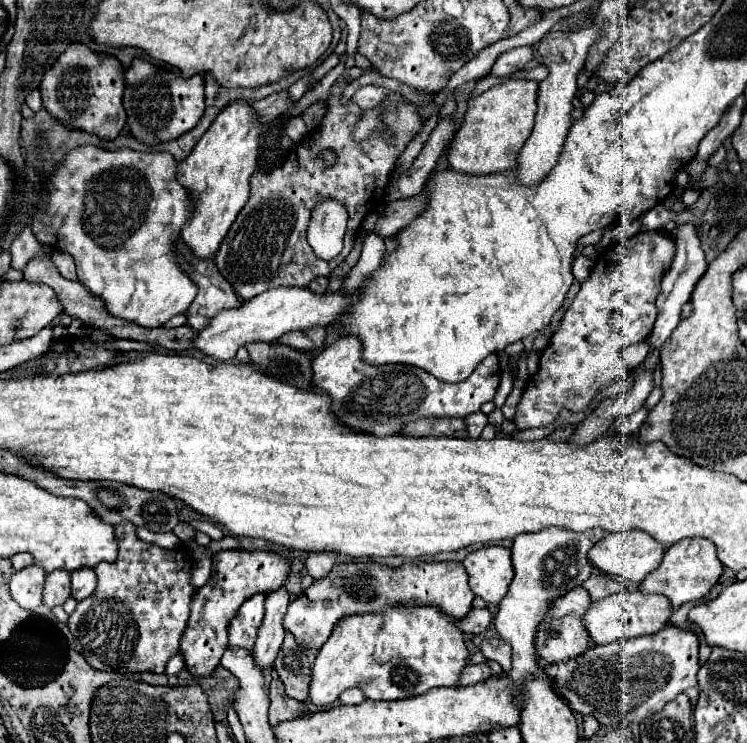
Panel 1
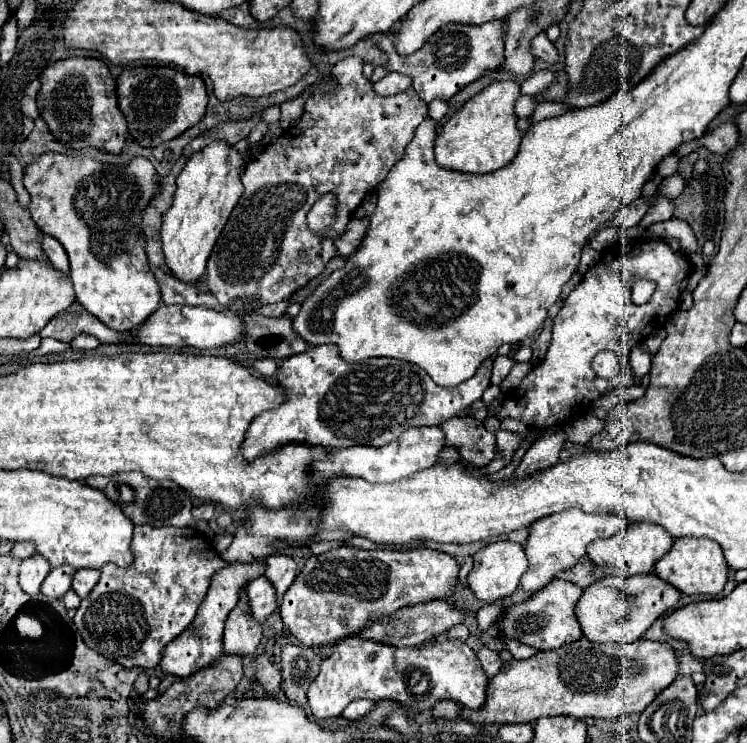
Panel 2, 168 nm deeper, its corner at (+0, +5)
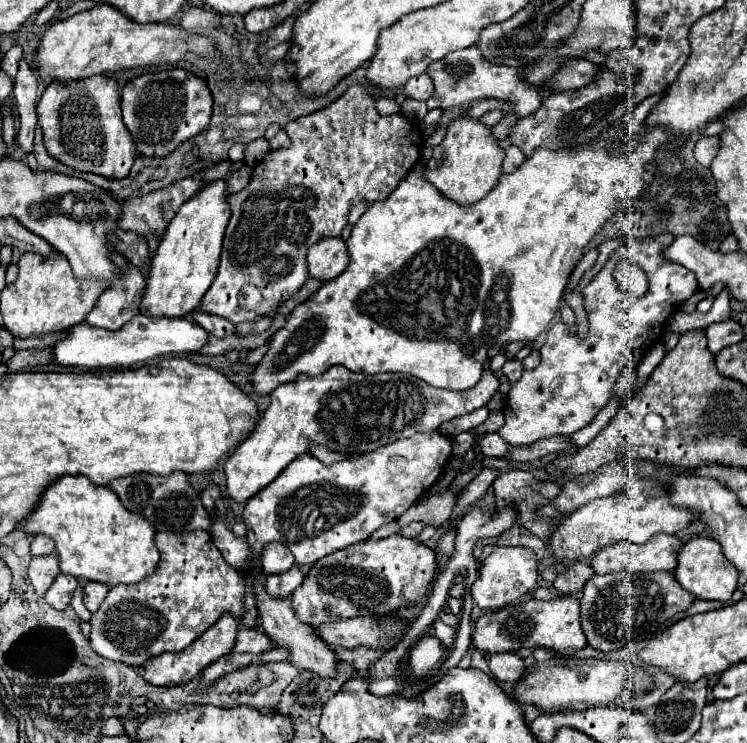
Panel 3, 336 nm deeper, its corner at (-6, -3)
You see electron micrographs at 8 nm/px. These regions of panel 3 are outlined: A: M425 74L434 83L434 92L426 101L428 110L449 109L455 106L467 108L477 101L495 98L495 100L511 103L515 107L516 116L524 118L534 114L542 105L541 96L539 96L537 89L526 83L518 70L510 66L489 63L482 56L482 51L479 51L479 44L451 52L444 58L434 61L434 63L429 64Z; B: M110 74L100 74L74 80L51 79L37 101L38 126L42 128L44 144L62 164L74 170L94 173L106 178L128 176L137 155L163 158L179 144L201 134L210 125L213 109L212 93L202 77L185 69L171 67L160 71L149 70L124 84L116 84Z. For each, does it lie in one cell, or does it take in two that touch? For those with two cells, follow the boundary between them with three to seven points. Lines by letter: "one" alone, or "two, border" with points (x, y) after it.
A: one
B: two, border (122, 86), (120, 89), (122, 123), (129, 132), (135, 150), (138, 153)

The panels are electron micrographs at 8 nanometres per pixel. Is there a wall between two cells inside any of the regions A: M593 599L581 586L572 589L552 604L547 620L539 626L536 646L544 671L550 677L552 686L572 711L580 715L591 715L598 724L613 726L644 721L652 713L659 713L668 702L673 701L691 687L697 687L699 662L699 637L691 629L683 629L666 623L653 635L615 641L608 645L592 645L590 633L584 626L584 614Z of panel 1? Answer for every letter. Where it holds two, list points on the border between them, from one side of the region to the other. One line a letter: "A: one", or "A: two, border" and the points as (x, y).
A: two, border (591, 644), (585, 651), (574, 658), (555, 663), (545, 663), (543, 665)

